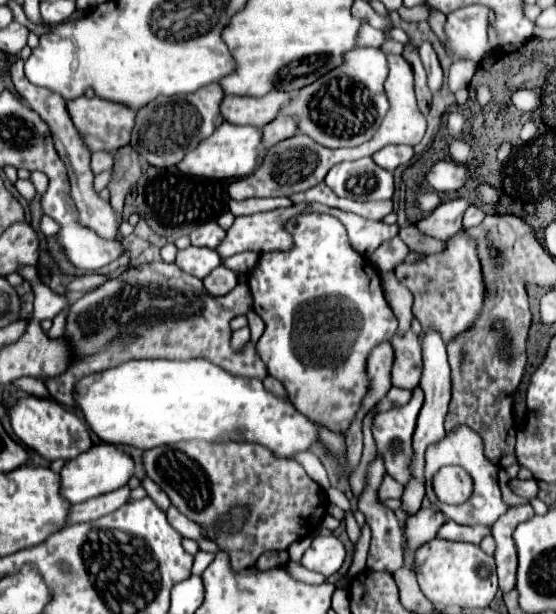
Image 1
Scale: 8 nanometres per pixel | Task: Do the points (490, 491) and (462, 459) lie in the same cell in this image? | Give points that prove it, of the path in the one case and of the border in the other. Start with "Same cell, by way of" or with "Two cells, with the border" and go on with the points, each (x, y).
Same cell, by way of (478, 473)

